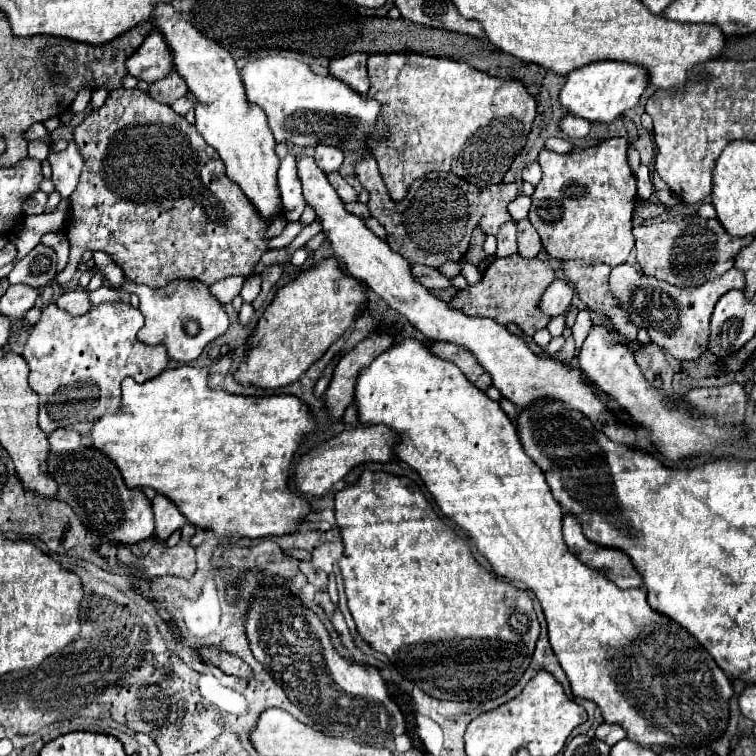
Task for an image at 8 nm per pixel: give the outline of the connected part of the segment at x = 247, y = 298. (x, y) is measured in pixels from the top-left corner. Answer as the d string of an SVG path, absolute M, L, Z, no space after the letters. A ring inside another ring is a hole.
M255 274L245 280L245 284L241 288L241 298L245 304L253 304L253 300L259 296L259 292L261 292L261 278L259 278L259 274Z

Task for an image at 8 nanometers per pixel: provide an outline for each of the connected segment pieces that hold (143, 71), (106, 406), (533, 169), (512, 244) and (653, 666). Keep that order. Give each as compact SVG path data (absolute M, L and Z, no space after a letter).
M153 30L139 46L139 50L129 58L127 70L131 76L145 82L155 82L175 72L173 52L169 50L159 30Z
M103 302L81 316L71 316L67 310L59 310L55 304L49 304L43 310L39 322L33 326L25 342L23 358L31 370L29 386L39 394L39 428L45 434L57 428L73 428L81 434L87 434L101 414L117 412L121 408L123 378L135 378L135 382L141 384L153 376L159 376L167 368L169 356L163 344L149 346L137 340L141 326L143 316L139 308L133 308L127 302Z
M537 162L525 166L525 170L523 170L523 180L525 180L525 182L531 182L533 186L537 186L537 184L541 182L541 166L539 166Z
M507 222L501 226L497 234L497 252L495 256L509 256L517 252L517 240L515 240L515 222Z
M405 338L405 340L397 342L395 346L391 346L383 354L379 354L367 366L367 370L361 370L361 374L357 374L357 386L355 386L355 400L353 402L355 402L355 408L357 408L357 416L359 416L361 426L383 424L383 426L391 428L397 434L397 440L393 444L395 456L419 472L419 476L423 478L425 486L433 494L437 506L441 508L441 512L445 516L449 516L457 526L463 528L463 532L475 542L477 550L489 560L489 564L493 566L493 572L499 574L499 576L503 576L503 578L509 578L509 580L515 578L515 580L523 582L525 586L529 586L533 590L533 594L537 596L537 600L539 600L539 604L543 608L543 614L545 614L545 620L547 620L547 626L549 626L549 642L551 642L551 648L553 648L553 652L555 652L561 668L565 670L565 674L569 678L573 696L595 702L601 708L601 712L603 712L603 720L609 722L609 724L613 724L613 722L621 724L625 728L625 732L627 732L627 738L631 742L639 744L639 746L659 748L659 750L671 748L671 750L687 750L687 752L701 750L701 748L705 748L705 752L713 750L713 744L725 734L727 724L729 724L729 700L733 696L733 688L731 688L729 678L715 664L715 660L711 658L711 654L685 628L681 628L677 622L665 618L663 614L651 610L651 606L647 604L647 592L645 592L645 588L621 590L605 574L601 574L595 568L585 566L581 560L577 560L575 554L571 554L565 548L565 540L563 540L563 534L561 534L561 516L563 516L561 506L553 498L553 494L551 494L551 490L549 490L549 486L545 482L545 476L543 476L541 468L523 452L523 446L521 446L521 442L517 438L517 432L515 432L513 422L499 408L497 402L493 402L481 390L477 390L477 386L473 386L465 378L465 374L453 362L441 360L435 354L431 354L429 346L425 342L421 342L421 340L417 340L417 338Z

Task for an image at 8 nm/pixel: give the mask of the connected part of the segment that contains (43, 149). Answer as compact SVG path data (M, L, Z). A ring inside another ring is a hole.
M29 142L29 156L35 160L45 160L47 158L47 144L45 142Z

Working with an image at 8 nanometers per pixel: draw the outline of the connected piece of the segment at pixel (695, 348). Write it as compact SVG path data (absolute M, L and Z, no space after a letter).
M621 264L611 270L609 286L619 304L629 310L631 320L637 328L645 328L651 336L651 342L667 350L679 362L697 360L709 344L710 318L715 302L727 290L745 290L745 272L737 270L735 266L725 272L721 278L713 278L697 288L677 288L657 278L639 274L639 268Z

